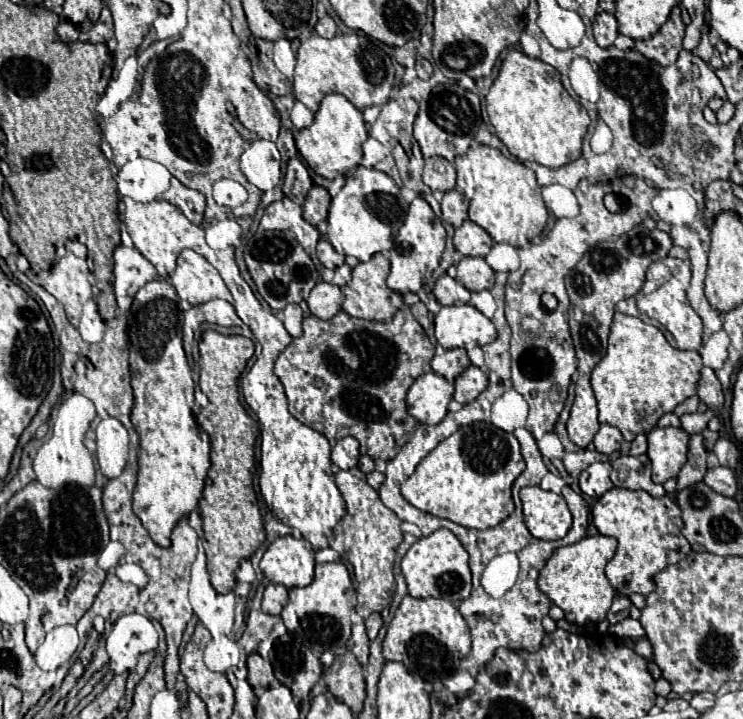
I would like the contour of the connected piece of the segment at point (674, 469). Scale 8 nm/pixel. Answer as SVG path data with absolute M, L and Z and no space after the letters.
M680 427L652 429L648 433L648 457L652 461L652 481L666 483L676 477L686 463L690 435Z

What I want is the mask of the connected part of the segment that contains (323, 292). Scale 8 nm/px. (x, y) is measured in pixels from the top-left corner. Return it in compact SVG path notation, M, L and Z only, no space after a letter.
M320 281L310 297L308 297L308 307L312 311L312 315L316 315L318 319L332 319L340 307L342 307L342 301L344 301L344 293L340 291L340 287L336 287L334 283L326 283L326 281Z

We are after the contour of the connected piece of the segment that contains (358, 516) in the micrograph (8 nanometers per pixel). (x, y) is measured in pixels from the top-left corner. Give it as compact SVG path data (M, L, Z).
M354 467L346 471L336 473L336 485L346 499L346 515L338 521L334 527L334 533L330 537L330 547L338 551L352 567L354 577L358 581L356 589L356 613L366 619L374 611L382 611L390 605L396 581L394 581L394 557L396 549L402 543L402 531L400 531L400 519L394 511L390 511L378 497L378 493L366 483L366 475Z

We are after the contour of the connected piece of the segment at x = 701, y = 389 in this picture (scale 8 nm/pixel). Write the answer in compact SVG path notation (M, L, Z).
M710 367L700 369L700 381L698 381L697 396L705 403L708 409L719 410L724 405L724 395L720 381L716 373Z

